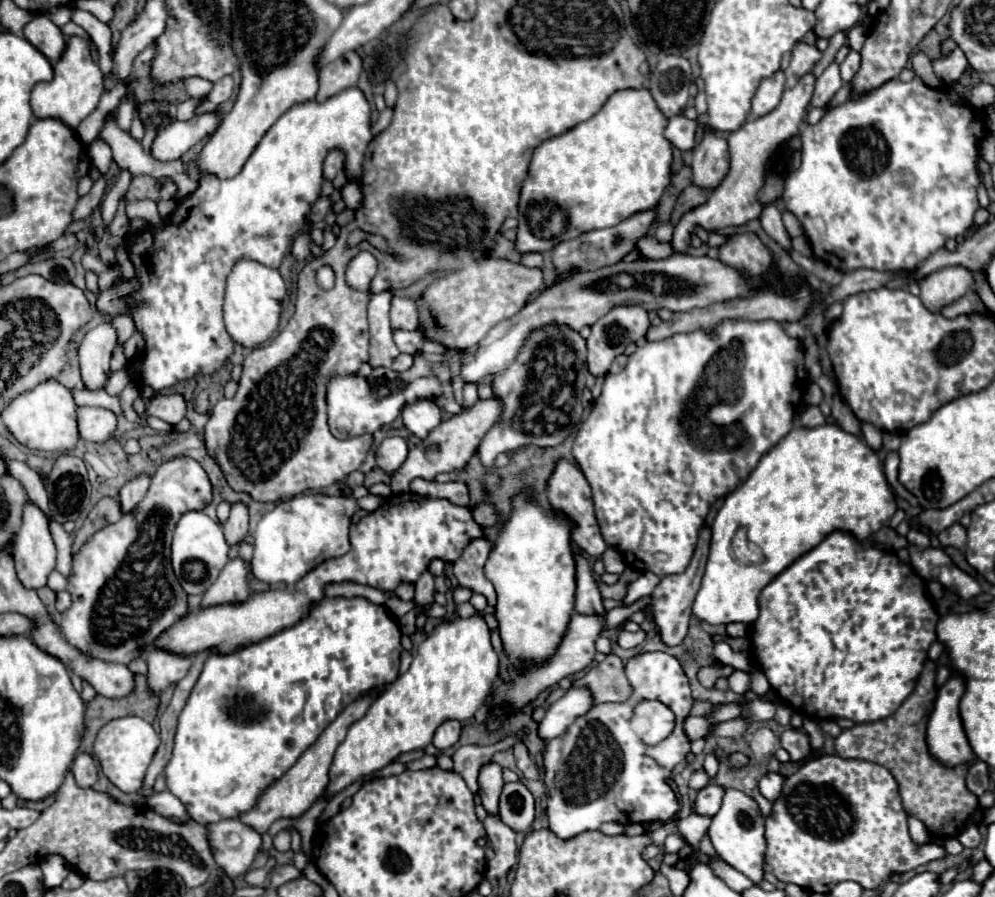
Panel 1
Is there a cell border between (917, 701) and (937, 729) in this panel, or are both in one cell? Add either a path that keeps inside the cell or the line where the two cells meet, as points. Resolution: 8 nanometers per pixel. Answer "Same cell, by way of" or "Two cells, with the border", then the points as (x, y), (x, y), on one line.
Two cells, with the border (938, 691), (936, 701), (928, 718), (926, 730), (926, 744), (928, 745), (930, 756), (944, 766), (944, 768), (957, 768), (958, 766), (969, 765)

